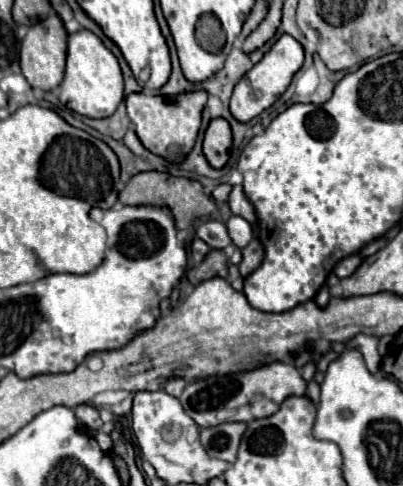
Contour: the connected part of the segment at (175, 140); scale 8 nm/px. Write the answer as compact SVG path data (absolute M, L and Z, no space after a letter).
M195 90L195 92L183 92L177 96L177 100L159 96L159 94L147 94L147 92L135 92L125 98L129 118L134 125L135 132L143 146L151 150L153 154L159 154L167 158L169 162L181 162L193 148L199 126L201 126L201 112L207 102L207 92L205 90Z

